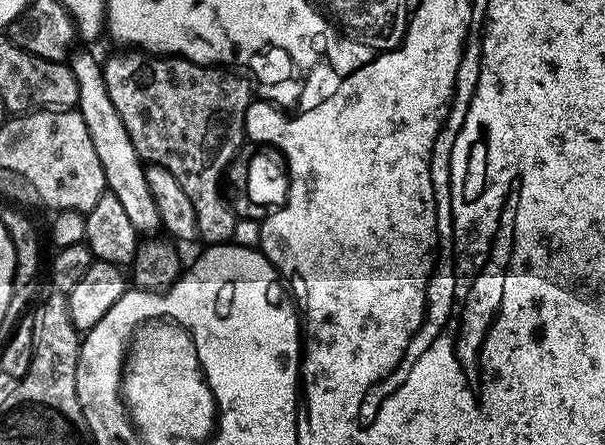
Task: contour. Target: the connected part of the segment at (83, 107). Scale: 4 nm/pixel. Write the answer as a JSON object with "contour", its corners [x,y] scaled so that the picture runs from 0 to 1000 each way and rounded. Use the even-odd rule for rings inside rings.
{"contour":[[[132,112],[117,119],[112,133],[119,171],[126,171],[126,198],[132,198],[126,245],[132,261],[139,261],[139,279],[159,333],[165,378],[172,378],[177,429],[192,440],[192,449],[198,449],[212,494],[218,494],[218,512],[225,512],[230,528],[253,528],[266,510],[268,497],[264,476],[258,476],[258,449],[251,449],[251,431],[245,425],[236,348],[223,333],[218,306],[212,306],[212,288],[205,288],[198,252],[192,252],[190,238],[185,236],[185,216],[179,216],[179,189],[169,160],[170,142],[160,139],[145,115]]]}

